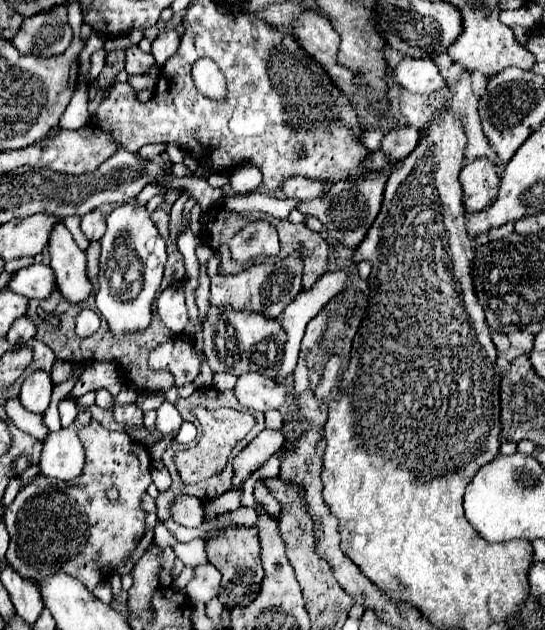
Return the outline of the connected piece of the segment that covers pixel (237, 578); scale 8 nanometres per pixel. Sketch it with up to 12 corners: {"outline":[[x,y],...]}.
{"outline":[[257,527],[209,539],[229,609],[257,597],[265,571]]}

